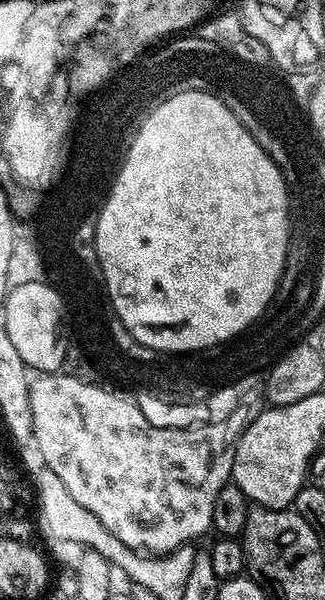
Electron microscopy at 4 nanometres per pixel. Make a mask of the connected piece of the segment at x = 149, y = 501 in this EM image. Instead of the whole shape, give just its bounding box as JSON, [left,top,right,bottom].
[30,372,259,556]

